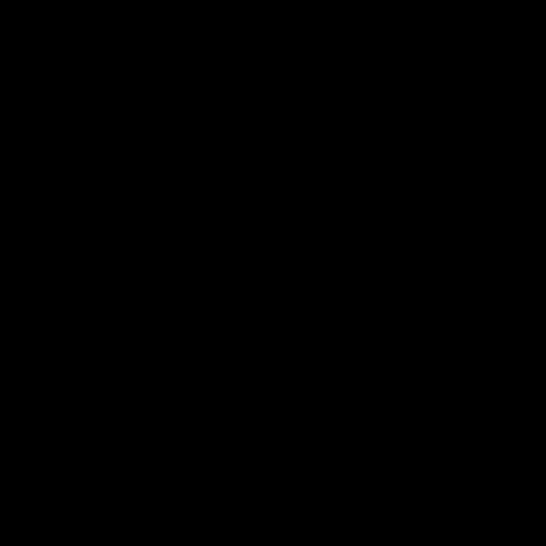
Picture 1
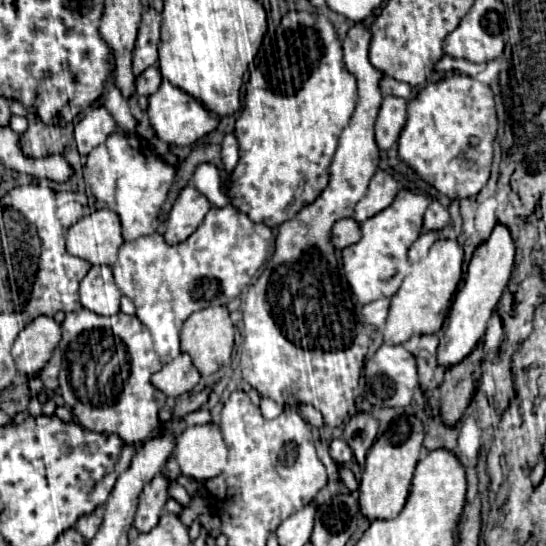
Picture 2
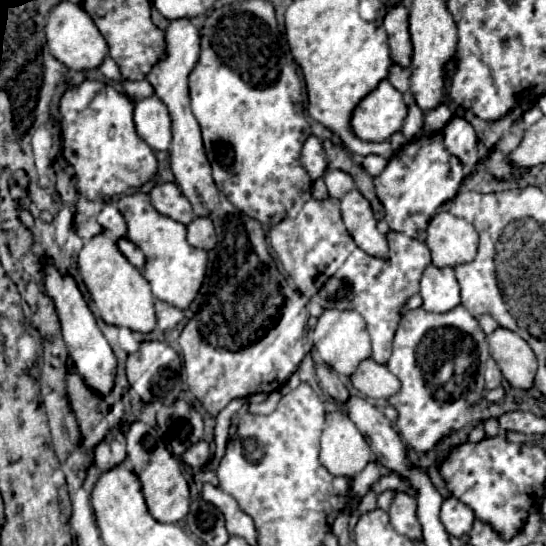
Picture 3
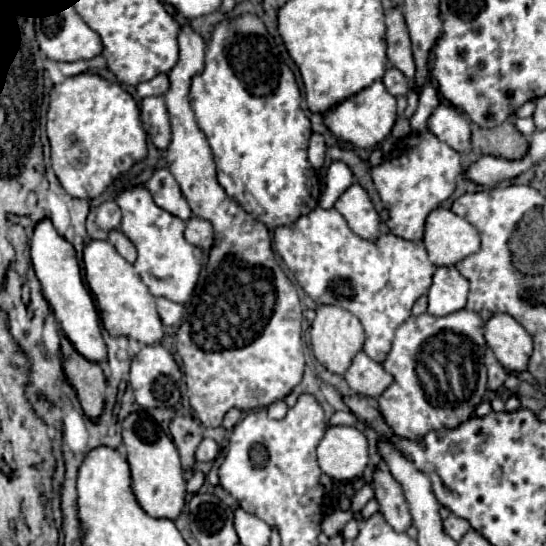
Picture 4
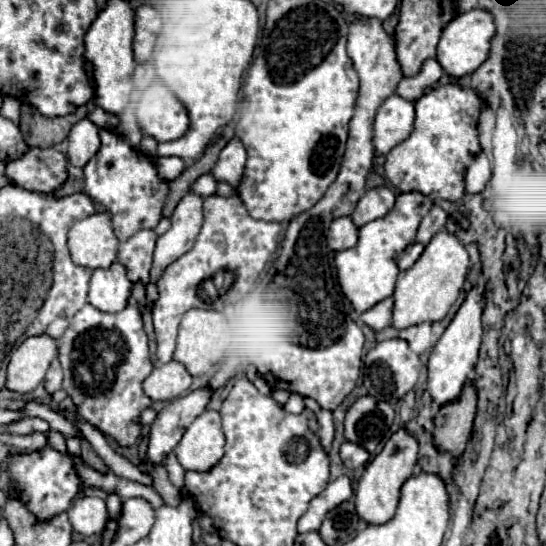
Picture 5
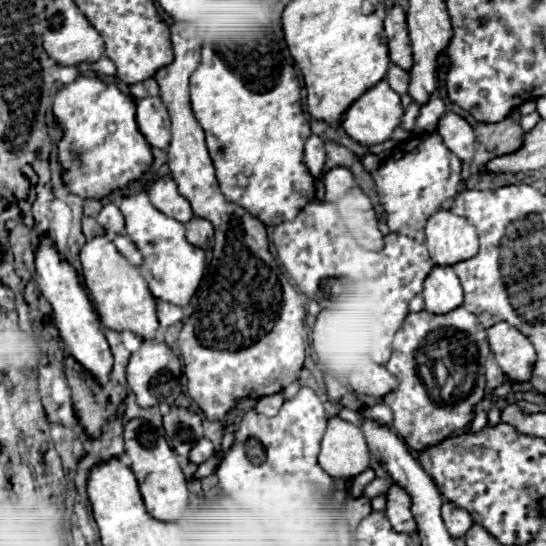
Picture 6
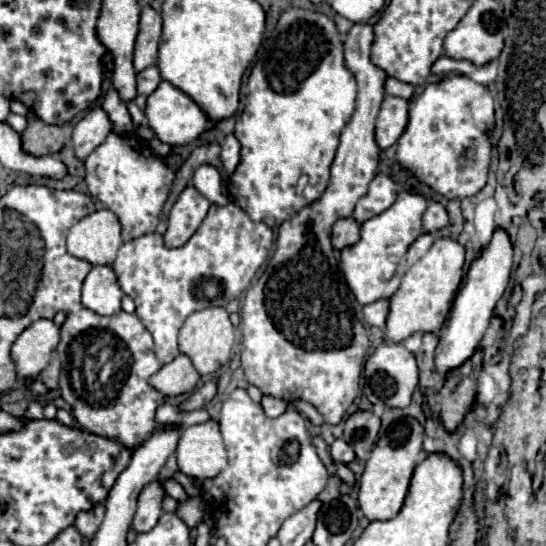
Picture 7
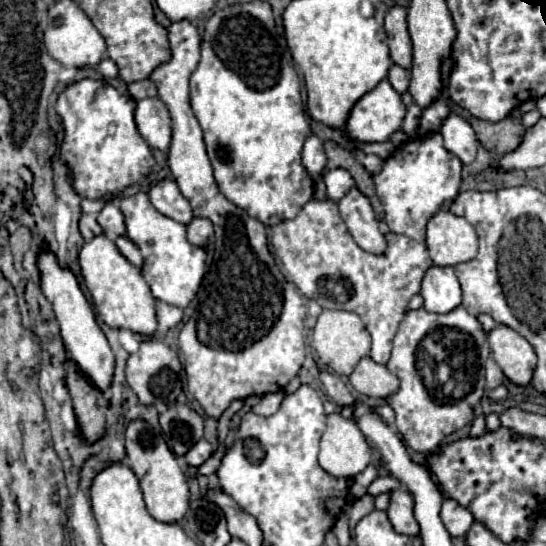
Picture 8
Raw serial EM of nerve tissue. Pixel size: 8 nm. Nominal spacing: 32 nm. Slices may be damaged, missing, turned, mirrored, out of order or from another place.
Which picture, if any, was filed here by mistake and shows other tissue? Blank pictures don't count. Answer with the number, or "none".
none

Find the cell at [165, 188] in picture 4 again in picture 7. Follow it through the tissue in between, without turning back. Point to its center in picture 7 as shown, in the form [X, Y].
[381, 192]

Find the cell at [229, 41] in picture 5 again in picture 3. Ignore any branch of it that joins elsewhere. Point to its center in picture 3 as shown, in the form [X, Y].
[343, 58]

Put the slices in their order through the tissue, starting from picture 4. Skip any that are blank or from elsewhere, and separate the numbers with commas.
4, 2, 7, 6, 8, 3, 5

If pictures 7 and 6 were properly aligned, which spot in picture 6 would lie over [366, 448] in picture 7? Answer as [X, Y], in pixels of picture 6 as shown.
[179, 448]

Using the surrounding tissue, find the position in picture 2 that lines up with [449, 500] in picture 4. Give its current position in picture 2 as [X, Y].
[96, 500]

